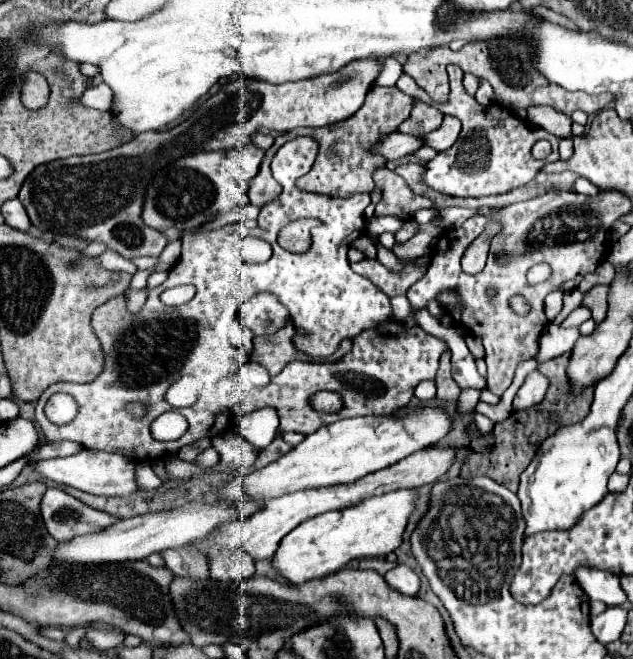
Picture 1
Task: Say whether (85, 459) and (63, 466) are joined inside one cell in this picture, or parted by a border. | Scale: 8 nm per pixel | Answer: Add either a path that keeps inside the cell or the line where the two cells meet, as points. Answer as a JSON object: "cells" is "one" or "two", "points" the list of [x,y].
{"cells":"one","points":[[74,466]]}

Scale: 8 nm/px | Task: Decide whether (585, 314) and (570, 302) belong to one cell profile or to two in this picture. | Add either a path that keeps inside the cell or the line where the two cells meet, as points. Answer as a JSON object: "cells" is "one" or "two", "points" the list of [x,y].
{"cells":"two","points":[[561,326],[562,322],[575,309],[582,306]]}

